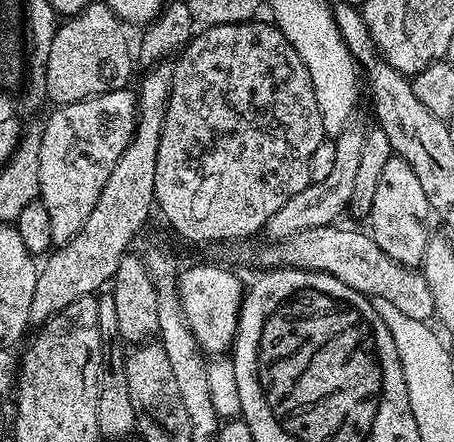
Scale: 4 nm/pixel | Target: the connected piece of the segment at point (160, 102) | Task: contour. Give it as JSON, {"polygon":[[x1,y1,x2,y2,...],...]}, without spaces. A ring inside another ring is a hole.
{"polygon":[[158,62,145,71,146,75,137,86,137,123,131,143,119,157,111,176,103,191,100,192,99,202,95,203,91,215,83,227,66,243,58,246,47,258,47,263,38,270,35,283,35,295,29,304,29,319,34,326,40,327,49,321,63,307,75,303,75,299,87,297,104,290,110,284,120,260,125,257,132,246,131,241,140,231,155,205,155,166,159,151,159,137,162,134,163,119,166,117,166,105,169,102,170,87,173,82,173,65,170,62]]}

